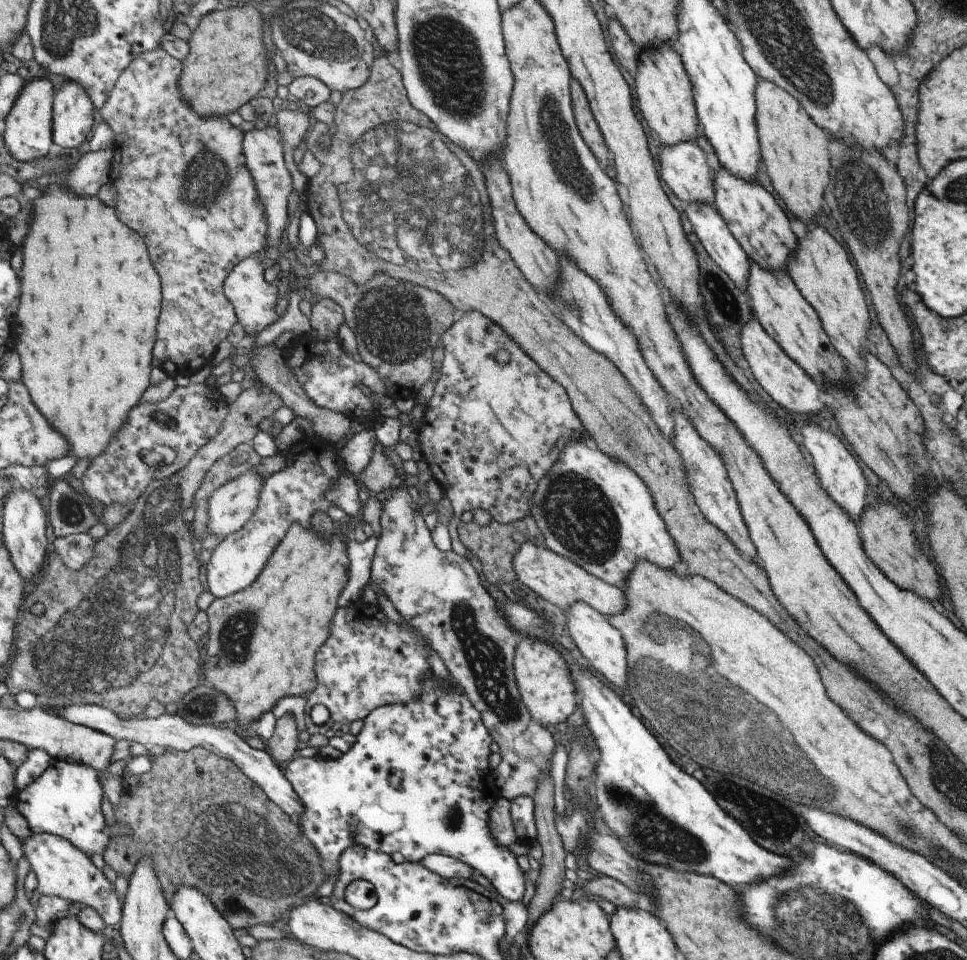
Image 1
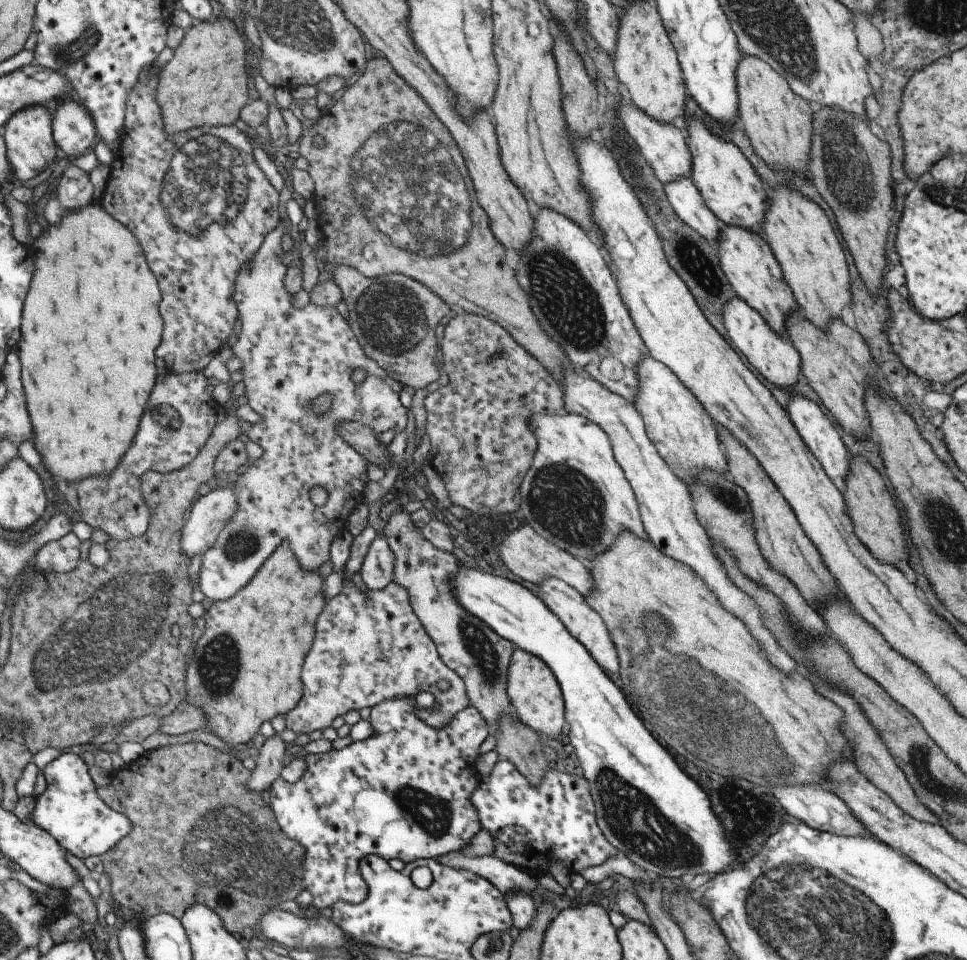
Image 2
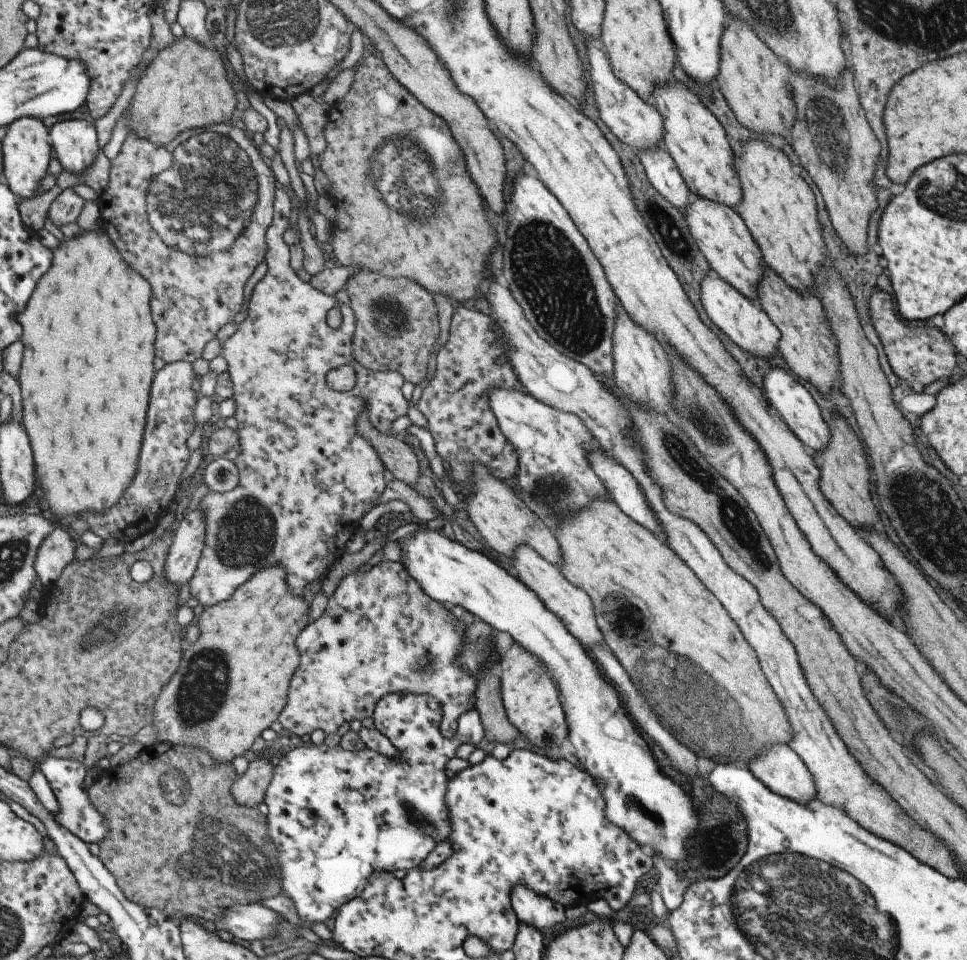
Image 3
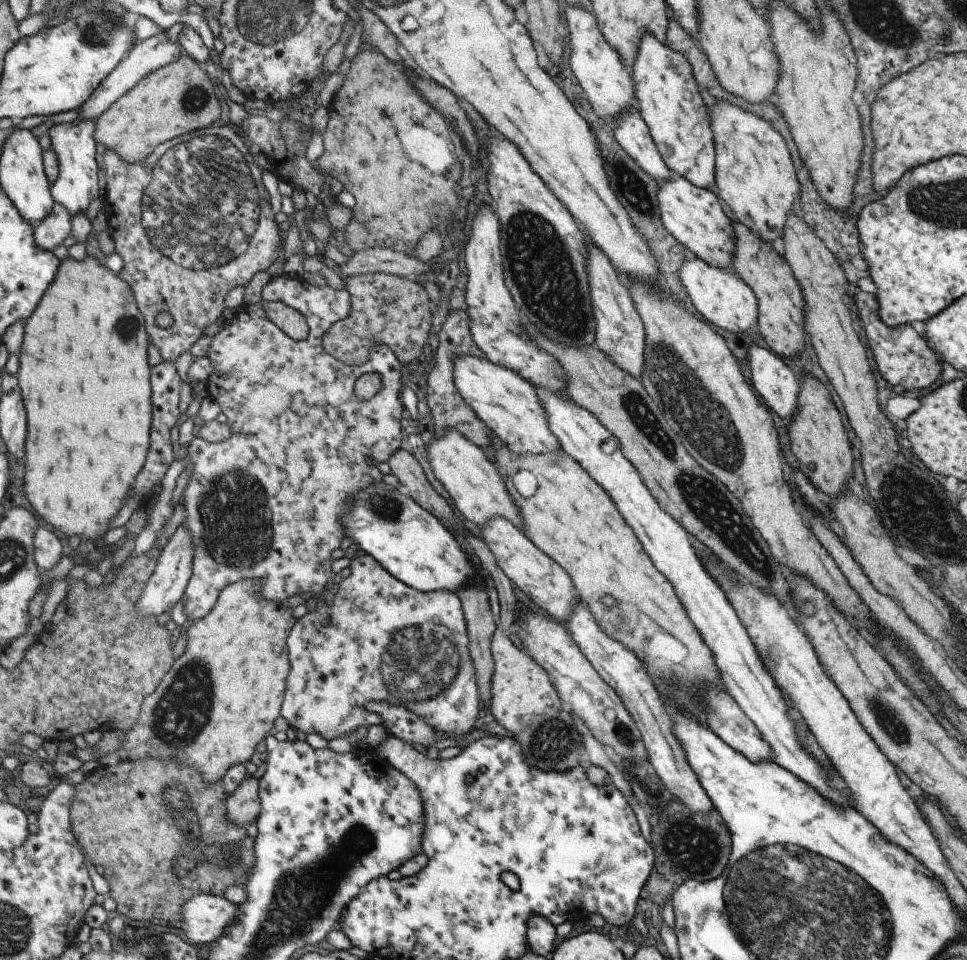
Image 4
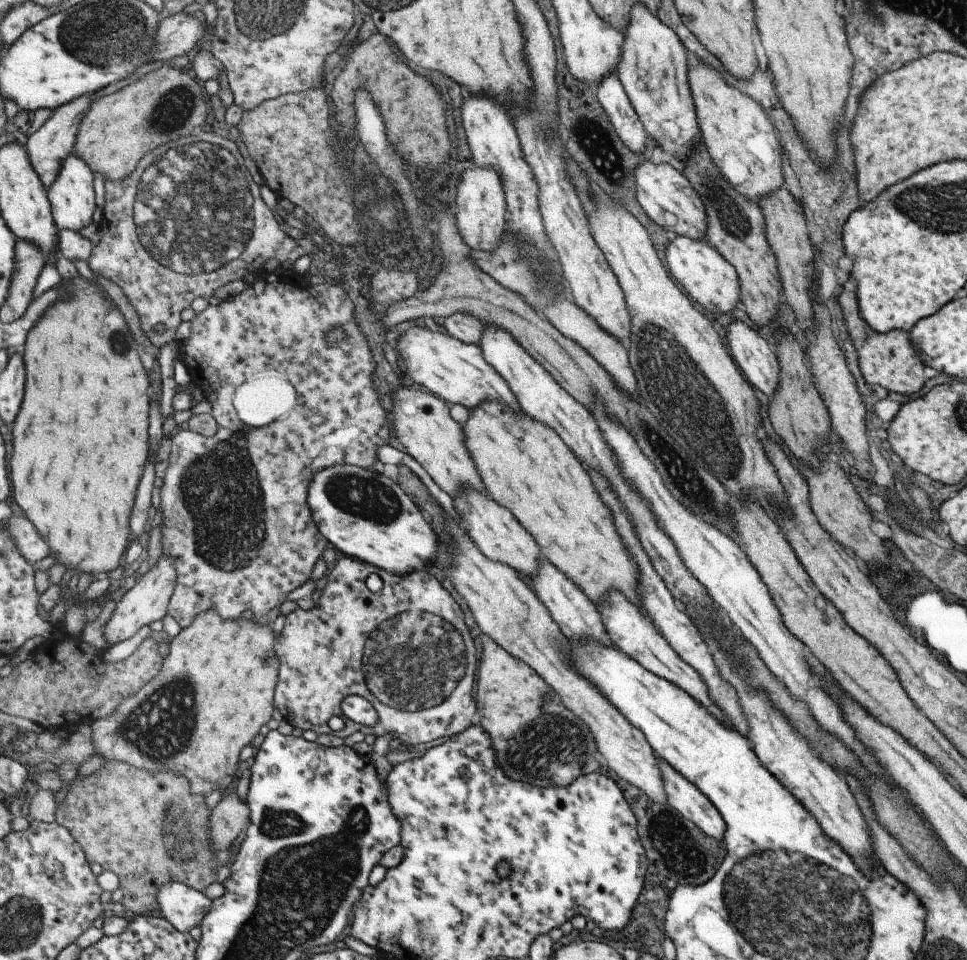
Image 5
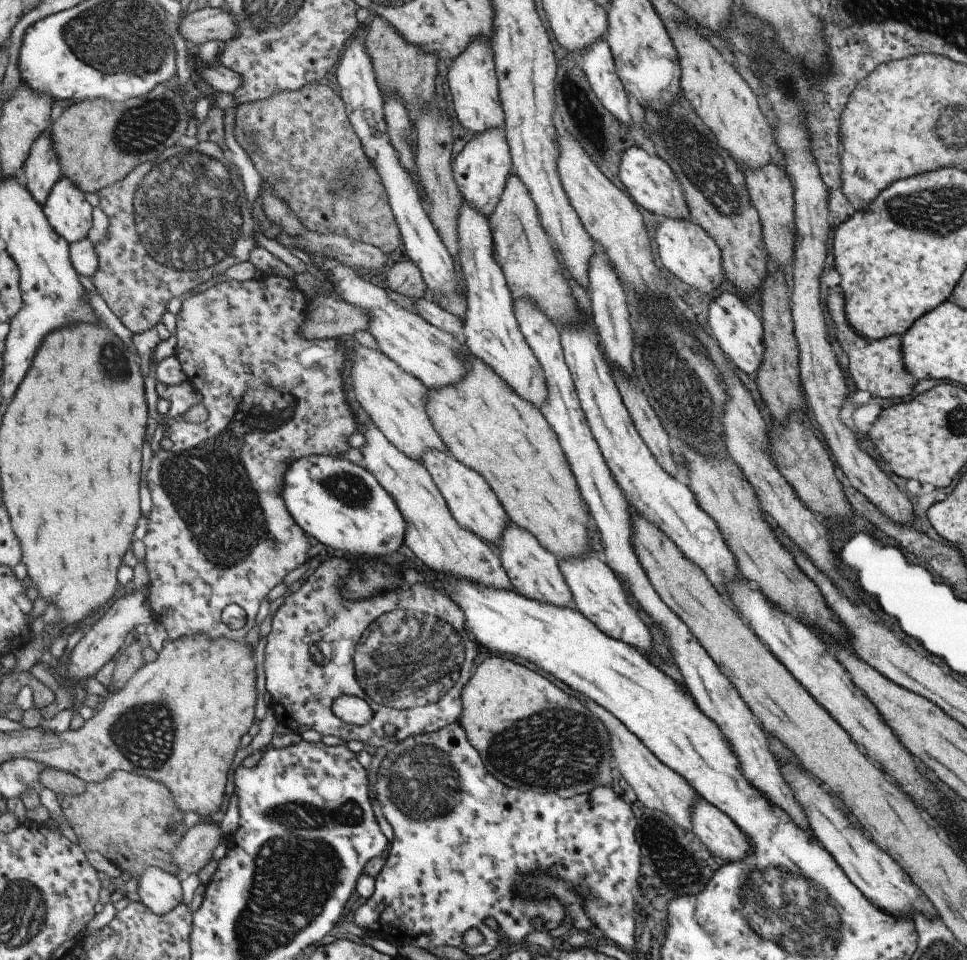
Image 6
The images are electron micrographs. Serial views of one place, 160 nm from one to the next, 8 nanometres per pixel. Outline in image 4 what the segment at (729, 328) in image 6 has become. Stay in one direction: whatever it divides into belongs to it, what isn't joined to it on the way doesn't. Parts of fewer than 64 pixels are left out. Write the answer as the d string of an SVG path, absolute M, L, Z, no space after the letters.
M751 346L747 352L751 372L750 386L763 400L769 412L777 414L789 423L798 411L798 390L796 376L771 350Z

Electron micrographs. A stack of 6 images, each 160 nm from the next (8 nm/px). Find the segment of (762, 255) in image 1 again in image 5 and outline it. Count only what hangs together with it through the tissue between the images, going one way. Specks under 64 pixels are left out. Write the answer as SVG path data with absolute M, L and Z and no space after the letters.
M641 3L633 5L629 14L615 75L621 81L648 138L663 152L669 152L674 157L673 162L676 161L674 165L678 165L700 140L700 128L687 82L685 47L673 30Z

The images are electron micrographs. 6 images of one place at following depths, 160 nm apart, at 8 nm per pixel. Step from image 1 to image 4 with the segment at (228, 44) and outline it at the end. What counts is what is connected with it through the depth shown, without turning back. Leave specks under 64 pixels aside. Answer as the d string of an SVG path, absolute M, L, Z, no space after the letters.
M189 53L146 76L116 100L99 118L96 141L116 150L132 163L145 162L164 142L181 134L217 125L222 118L221 102L211 77Z

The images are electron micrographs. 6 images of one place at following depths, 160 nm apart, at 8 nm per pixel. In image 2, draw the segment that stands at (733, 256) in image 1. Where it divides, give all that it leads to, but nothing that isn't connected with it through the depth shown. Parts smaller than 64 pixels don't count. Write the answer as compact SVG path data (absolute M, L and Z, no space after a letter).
M690 178L677 179L663 185L665 196L675 214L703 239L715 242L720 235L721 223L701 198Z

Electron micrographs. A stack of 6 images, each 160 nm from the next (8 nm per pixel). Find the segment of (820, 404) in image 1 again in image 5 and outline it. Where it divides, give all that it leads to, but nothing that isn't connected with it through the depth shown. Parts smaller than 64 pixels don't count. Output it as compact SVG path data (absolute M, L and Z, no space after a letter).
M677 235L666 246L664 262L668 274L689 294L689 298L716 317L731 312L735 304L740 302L739 281L735 269L707 242Z

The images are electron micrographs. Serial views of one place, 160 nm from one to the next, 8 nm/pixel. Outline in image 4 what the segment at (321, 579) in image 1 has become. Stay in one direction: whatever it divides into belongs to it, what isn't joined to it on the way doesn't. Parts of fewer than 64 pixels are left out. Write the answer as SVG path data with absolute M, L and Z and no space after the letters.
M245 579L226 586L221 591L212 612L199 620L195 620L195 622L191 622L185 628L187 632L187 644L183 656L180 656L176 660L176 664L164 676L164 680L161 681L159 688L144 700L139 722L132 731L126 733L123 748L119 748L121 762L143 759L169 759L180 756L187 762L195 764L199 768L204 780L211 785L214 782L220 781L229 772L231 766L251 760L253 754L255 754L257 744L261 740L265 740L265 734L271 728L274 728L273 722L279 716L279 704L283 704L284 682L287 680L288 670L291 668L291 663L288 661L287 638L295 622L296 619L293 618L290 610L286 610L280 603L271 602L265 598L265 595L262 593L261 581Z

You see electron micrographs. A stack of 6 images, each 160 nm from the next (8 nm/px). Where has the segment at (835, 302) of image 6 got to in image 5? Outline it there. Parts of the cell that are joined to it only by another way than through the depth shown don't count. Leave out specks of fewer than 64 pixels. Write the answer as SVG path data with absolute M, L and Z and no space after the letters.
M838 289L835 296L841 307L846 330L857 353L858 366L865 382L870 386L879 384L885 390L897 392L903 396L911 396L911 394L919 392L925 382L923 378L924 364L910 343L908 331L895 329L886 333L875 332L858 313L855 291Z

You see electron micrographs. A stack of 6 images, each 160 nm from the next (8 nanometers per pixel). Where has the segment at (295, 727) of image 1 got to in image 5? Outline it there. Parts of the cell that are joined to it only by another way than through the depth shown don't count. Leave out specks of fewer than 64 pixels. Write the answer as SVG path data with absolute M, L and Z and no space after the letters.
M233 789L216 804L209 818L212 842L217 850L227 850L251 824L248 800L241 800Z

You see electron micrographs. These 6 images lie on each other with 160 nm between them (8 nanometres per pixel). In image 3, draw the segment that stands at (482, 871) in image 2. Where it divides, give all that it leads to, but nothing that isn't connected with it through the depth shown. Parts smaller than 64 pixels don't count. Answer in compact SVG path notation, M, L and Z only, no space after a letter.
M516 884L510 890L510 905L518 921L533 925L538 931L553 928L553 924L564 920L564 908L546 896L535 894L524 884Z

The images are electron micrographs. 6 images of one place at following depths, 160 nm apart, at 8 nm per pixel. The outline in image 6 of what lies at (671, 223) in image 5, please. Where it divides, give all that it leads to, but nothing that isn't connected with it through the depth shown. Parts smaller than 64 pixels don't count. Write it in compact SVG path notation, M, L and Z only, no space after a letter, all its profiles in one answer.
M641 147L625 150L618 166L618 179L623 184L625 192L629 194L629 198L637 206L641 206L651 214L662 216L665 219L689 220L690 212L681 185L667 163L659 157L649 156Z

